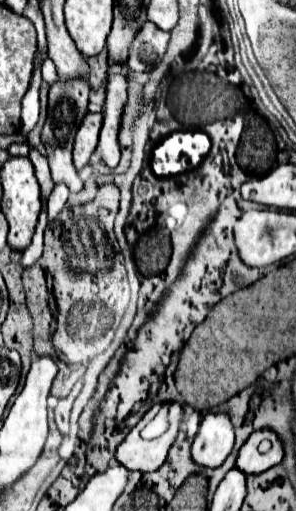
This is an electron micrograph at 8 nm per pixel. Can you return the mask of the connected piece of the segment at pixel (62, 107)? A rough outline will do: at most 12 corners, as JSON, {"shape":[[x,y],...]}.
{"shape":[[57,81],[41,133],[53,183],[71,193],[83,181],[71,159],[87,113],[89,83]]}

